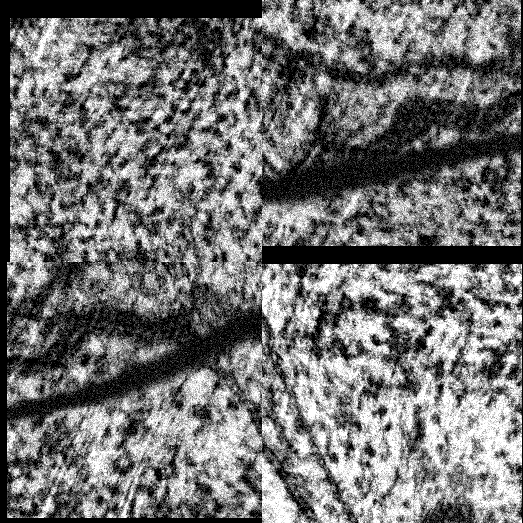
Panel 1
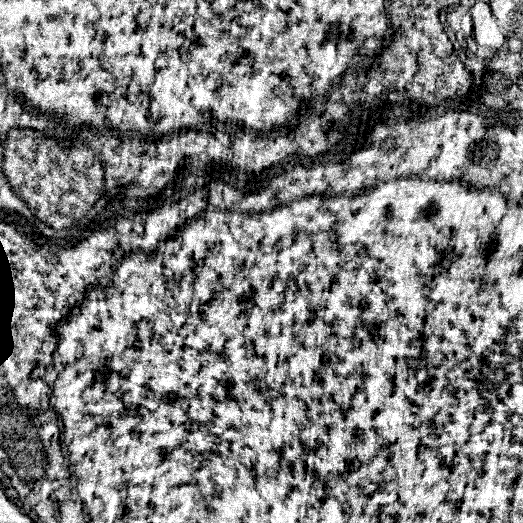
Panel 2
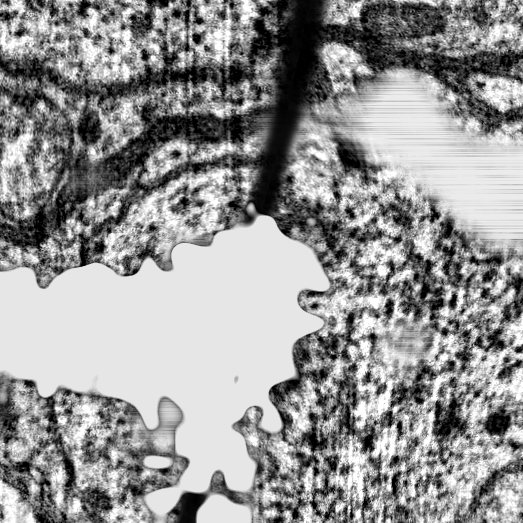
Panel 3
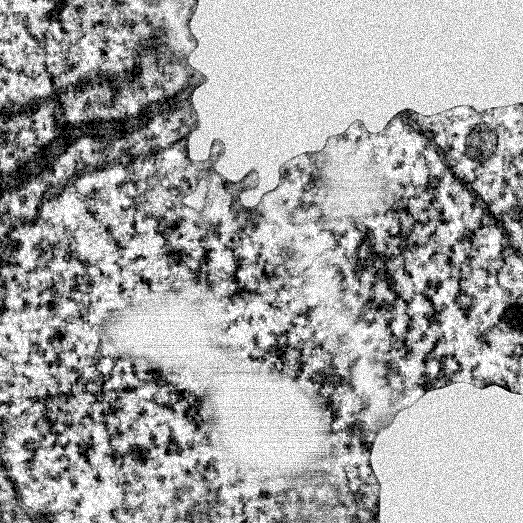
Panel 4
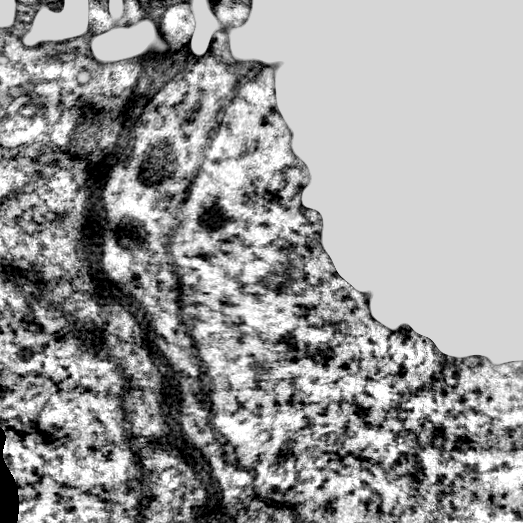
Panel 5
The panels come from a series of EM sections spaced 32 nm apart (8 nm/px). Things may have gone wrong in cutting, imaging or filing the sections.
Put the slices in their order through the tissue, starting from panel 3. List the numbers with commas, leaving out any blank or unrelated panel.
3, 4, 5, 1, 2

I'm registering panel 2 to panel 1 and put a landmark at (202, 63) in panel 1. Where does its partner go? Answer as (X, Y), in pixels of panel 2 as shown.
(487, 393)

